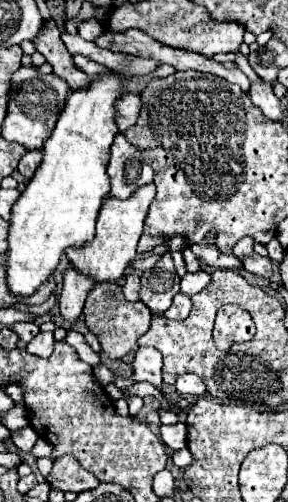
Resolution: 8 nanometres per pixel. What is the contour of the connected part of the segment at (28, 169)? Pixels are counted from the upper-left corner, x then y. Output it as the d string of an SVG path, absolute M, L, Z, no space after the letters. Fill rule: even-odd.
M29 150L25 156L23 156L23 160L19 162L19 172L25 176L25 180L31 180L33 176L35 176L35 172L37 172L37 168L39 168L39 164L41 164L41 158L43 158L43 154L41 154L41 150Z

